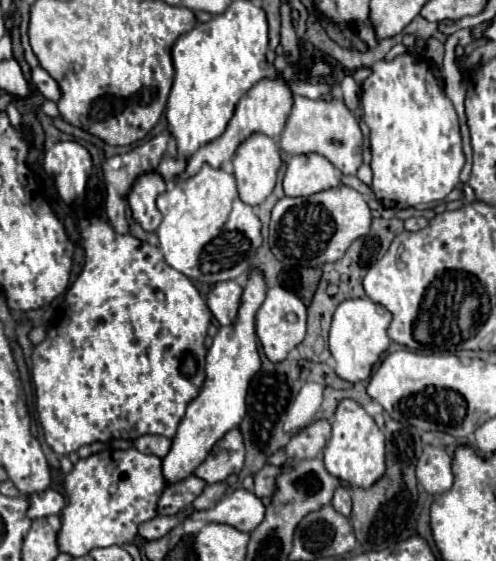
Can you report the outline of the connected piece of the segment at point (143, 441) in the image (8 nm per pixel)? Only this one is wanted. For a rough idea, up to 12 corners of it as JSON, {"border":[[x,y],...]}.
{"border":[[145,434],[135,440],[135,448],[143,454],[165,458],[171,440],[165,436]]}

